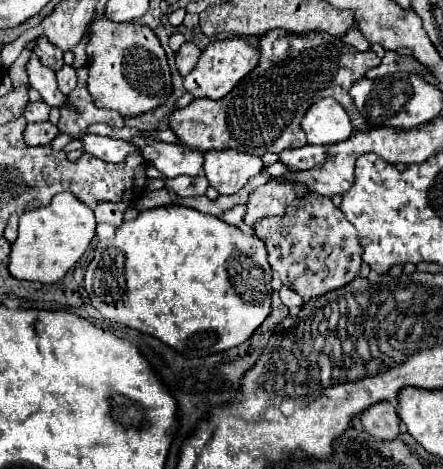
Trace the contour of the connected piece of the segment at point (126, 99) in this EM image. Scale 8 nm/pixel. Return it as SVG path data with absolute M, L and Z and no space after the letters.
M95 18L89 26L89 40L85 46L87 66L89 66L89 92L93 102L99 108L117 110L121 116L139 116L163 104L171 96L171 72L167 66L167 56L153 34L153 30L145 24L117 24L109 18Z

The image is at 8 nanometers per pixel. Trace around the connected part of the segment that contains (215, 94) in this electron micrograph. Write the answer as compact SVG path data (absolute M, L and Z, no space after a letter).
M231 38L231 40L223 40L223 42L211 42L199 62L197 68L185 78L185 90L193 96L193 98L211 98L211 100L219 100L225 94L229 94L259 62L259 50L249 44L243 38Z

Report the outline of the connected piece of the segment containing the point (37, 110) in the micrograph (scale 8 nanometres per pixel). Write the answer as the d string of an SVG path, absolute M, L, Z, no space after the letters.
M41 100L31 102L31 104L27 104L23 116L27 118L27 122L45 122L49 118L49 106L45 102L41 102Z

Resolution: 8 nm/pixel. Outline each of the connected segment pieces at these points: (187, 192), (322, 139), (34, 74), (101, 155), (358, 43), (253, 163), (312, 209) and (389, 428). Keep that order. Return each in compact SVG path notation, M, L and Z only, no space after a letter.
M203 174L201 176L177 176L173 180L167 180L165 186L169 190L173 190L177 196L193 198L193 196L203 196L205 194L207 178Z
M333 98L317 100L303 116L301 128L309 144L335 144L351 136L351 120L343 106Z
M33 54L31 62L27 64L27 72L29 72L29 80L31 80L31 86L41 94L41 98L49 104L49 106L55 106L55 108L61 108L65 104L69 104L67 96L59 92L57 88L57 80L55 80L55 72L41 66L39 58Z
M85 134L81 142L87 154L105 162L123 162L129 152L137 152L137 148L129 146L129 142L125 140L115 140L115 138L97 136L97 134Z
M351 28L343 38L341 38L345 44L351 44L355 50L359 50L359 52L365 52L365 50L369 50L369 42L365 40L365 36L357 30L357 28Z
M213 150L209 154L203 154L205 158L205 174L209 178L209 184L221 194L229 196L241 190L247 180L261 172L263 162L259 156L249 156L245 152L237 150Z
M309 192L305 198L293 202L283 216L261 218L253 230L255 236L265 242L271 270L285 286L305 300L337 290L359 274L361 244L357 230L353 230L353 224L341 214L331 198Z
M377 402L359 414L363 428L381 440L393 440L399 434L399 416L391 402Z

